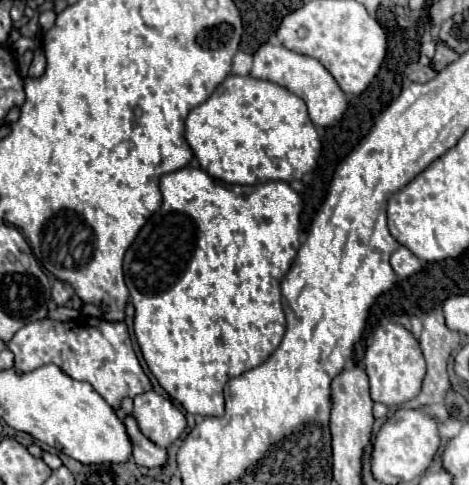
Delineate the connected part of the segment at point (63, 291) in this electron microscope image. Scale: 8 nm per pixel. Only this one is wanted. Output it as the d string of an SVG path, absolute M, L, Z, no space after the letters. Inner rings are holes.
M57 280L57 282L53 284L53 302L55 302L57 306L65 306L65 304L69 302L69 298L71 298L71 288L69 288L65 282Z

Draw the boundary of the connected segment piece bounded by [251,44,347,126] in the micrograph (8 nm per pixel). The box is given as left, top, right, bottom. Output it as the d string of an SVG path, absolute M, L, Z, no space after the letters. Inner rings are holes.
M263 44L255 52L255 56L253 56L251 76L275 82L275 84L287 88L289 92L297 94L299 98L303 98L307 108L309 108L311 122L315 126L333 126L333 124L337 124L343 118L343 114L347 110L347 96L345 96L345 92L339 88L335 78L321 66L321 62L317 62L315 58L309 58L309 56L291 52L285 46Z

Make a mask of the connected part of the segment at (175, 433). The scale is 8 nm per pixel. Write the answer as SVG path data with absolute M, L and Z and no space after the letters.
M153 390L135 398L133 418L137 420L141 432L163 448L173 444L187 424L185 414L169 398L163 398Z

